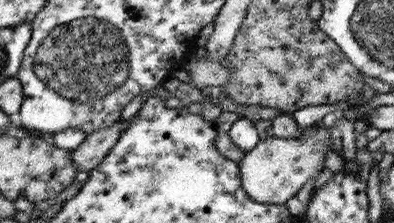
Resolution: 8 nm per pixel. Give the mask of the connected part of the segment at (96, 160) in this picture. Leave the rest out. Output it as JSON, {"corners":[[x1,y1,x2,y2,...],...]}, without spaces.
{"corners":[[120,118,113,125,86,135,85,140,75,150,71,151,71,159,77,167,77,172,91,171,101,163,110,148,113,148,115,142,121,138,121,134,127,126,129,123,125,123,125,120]]}

